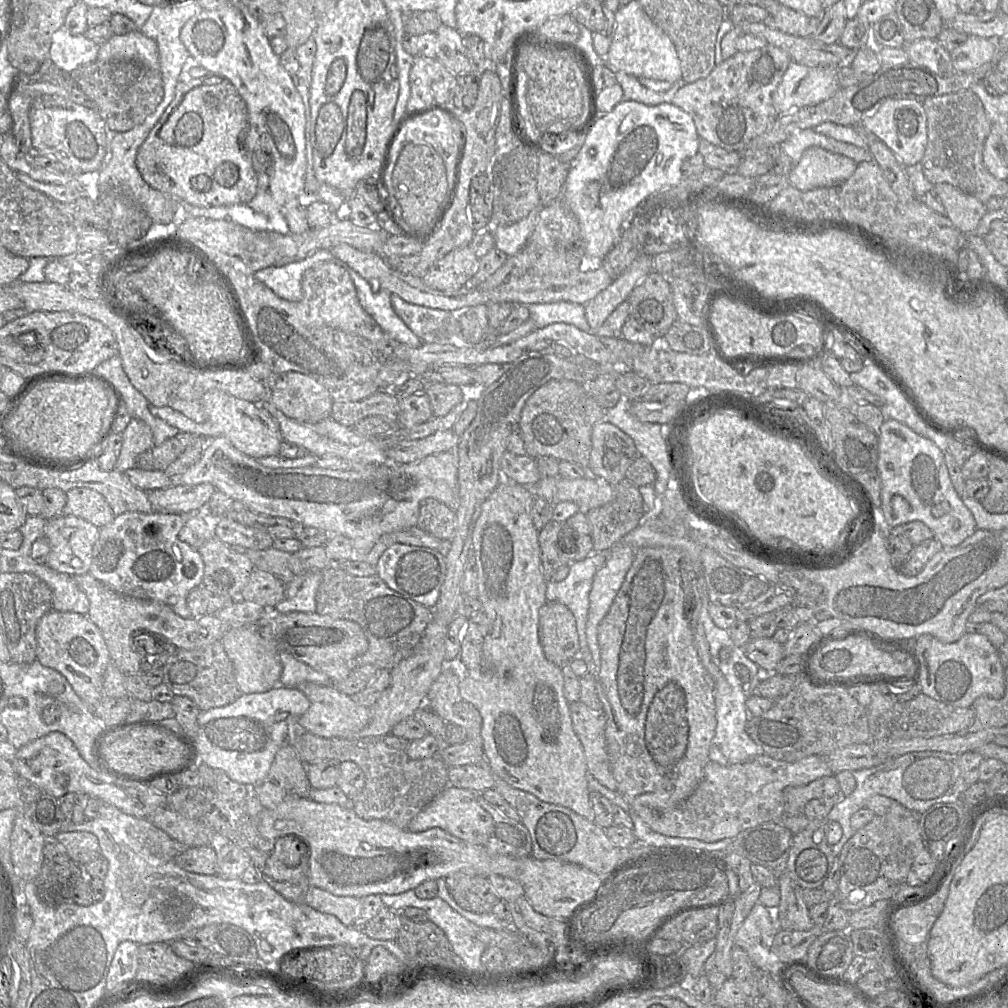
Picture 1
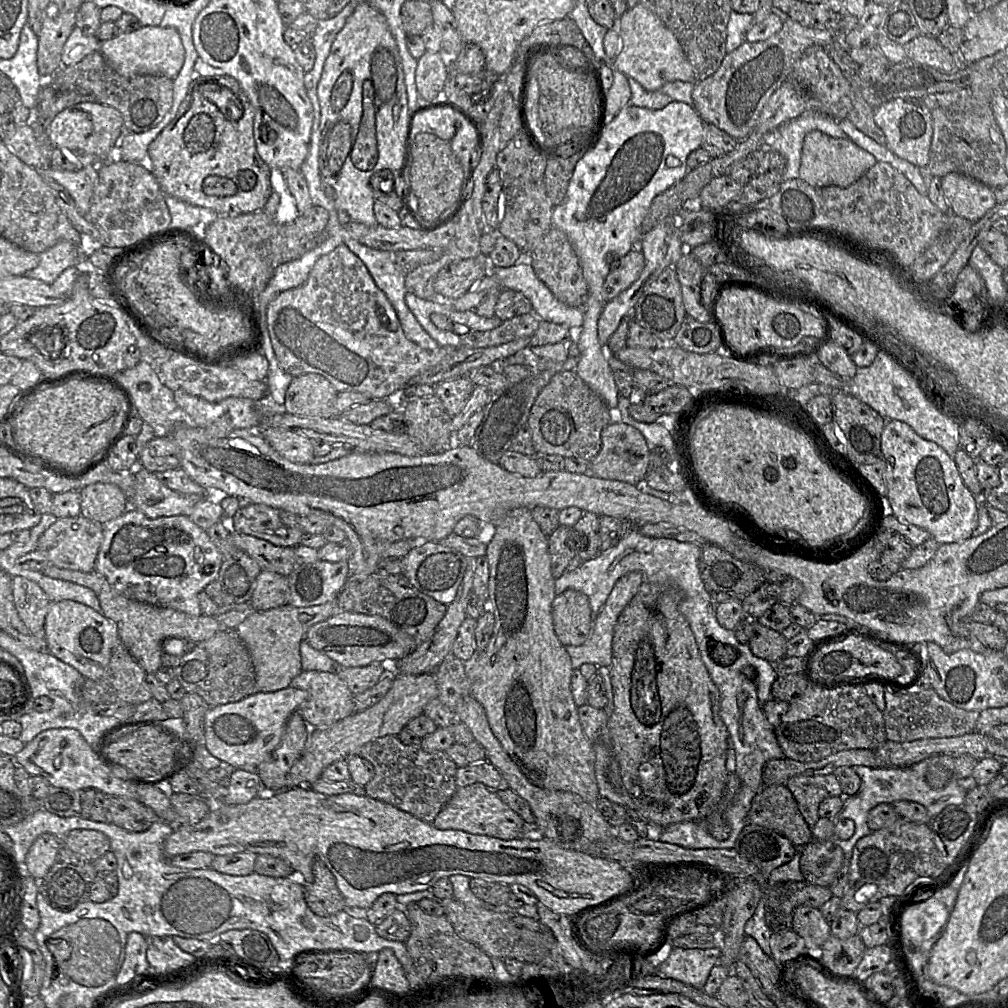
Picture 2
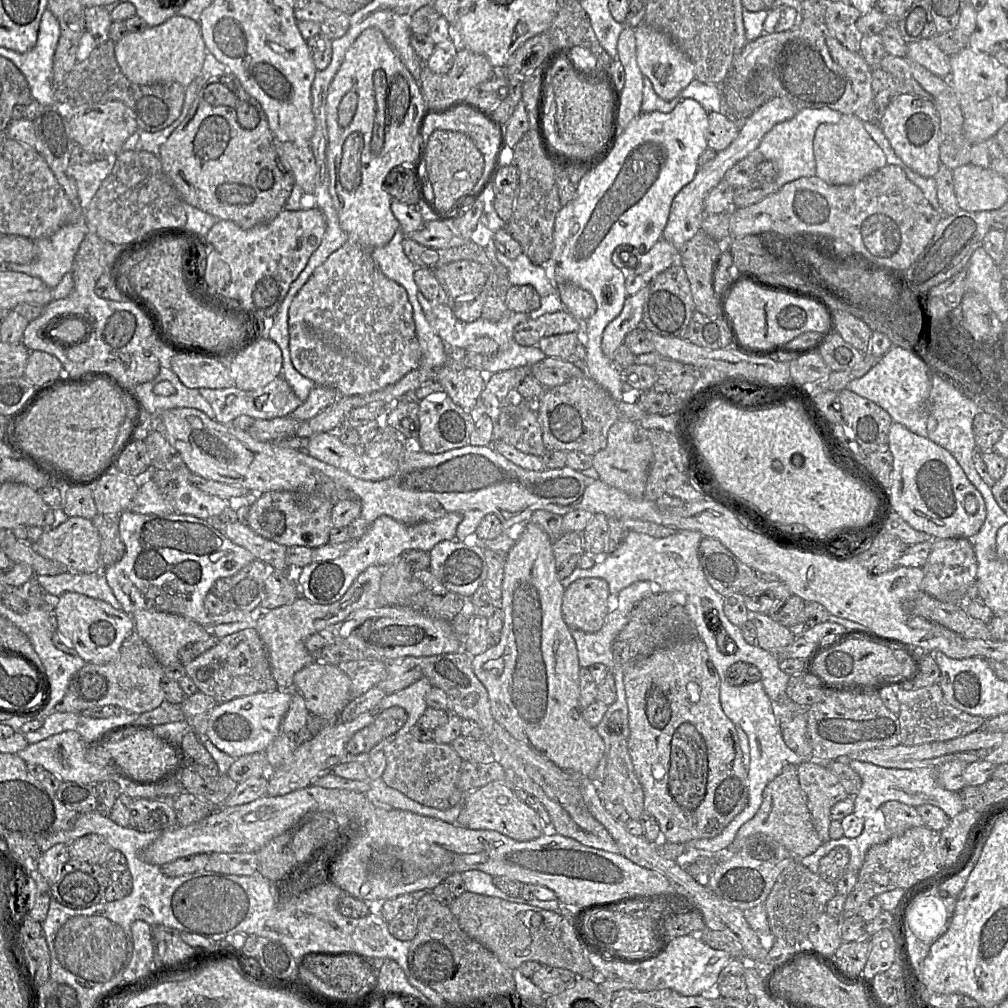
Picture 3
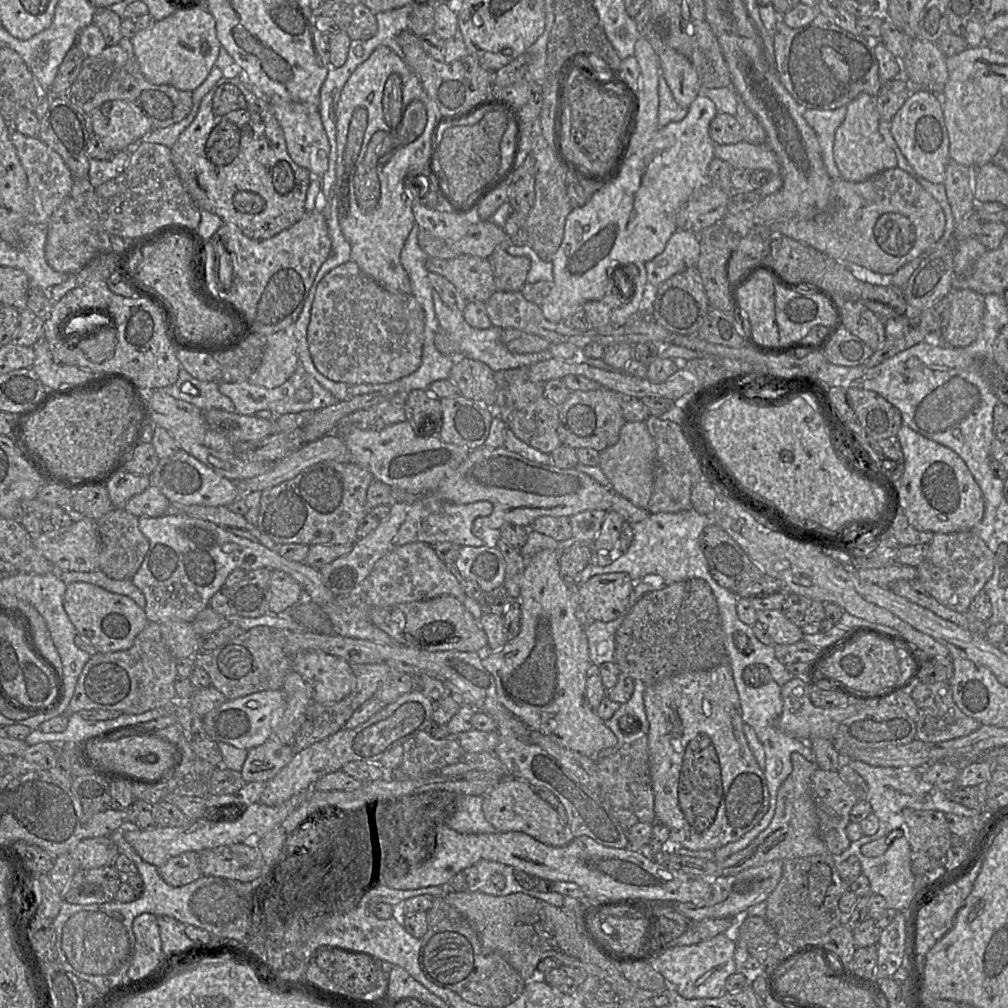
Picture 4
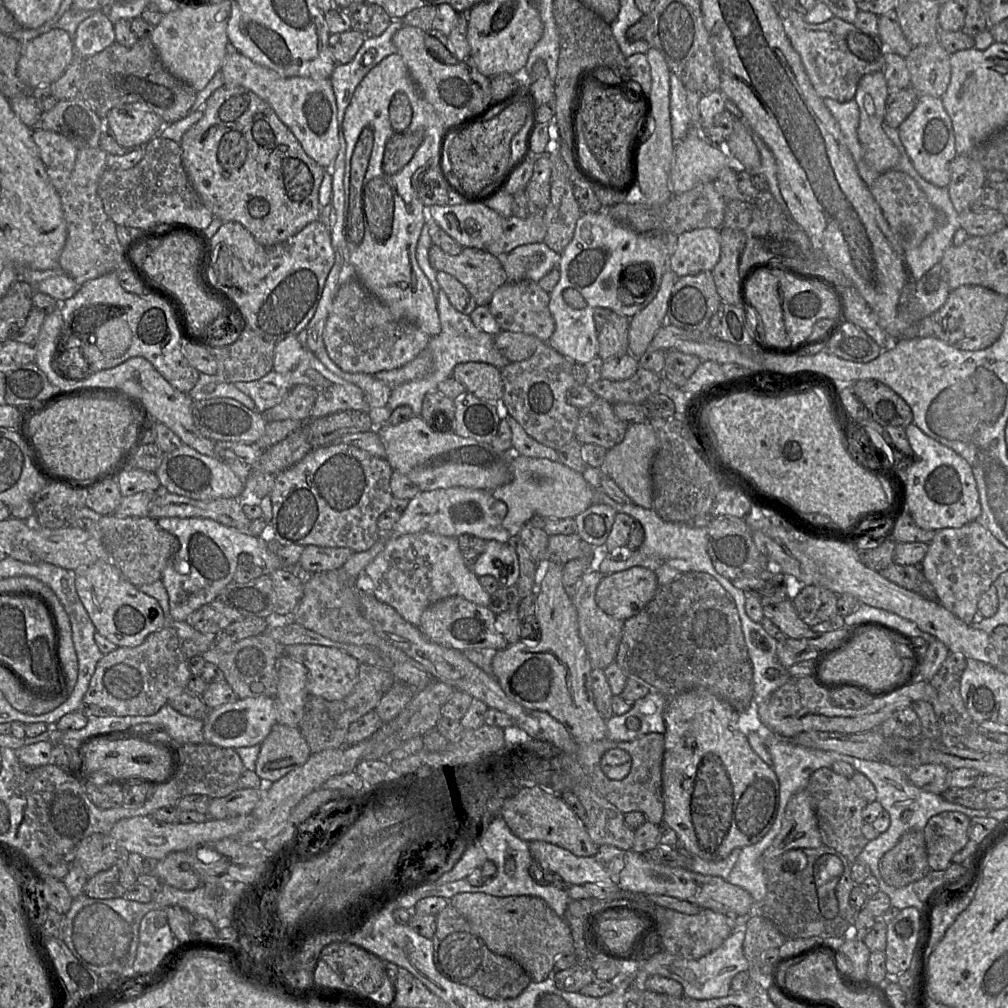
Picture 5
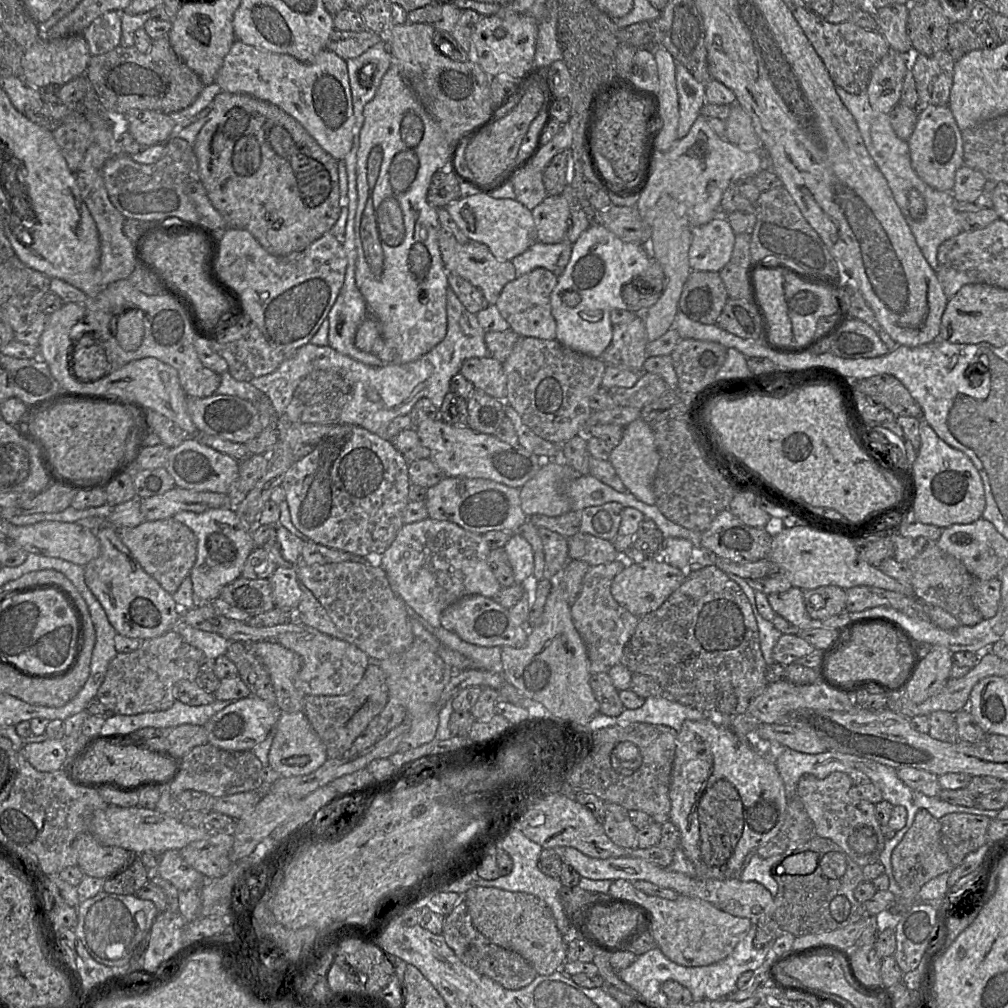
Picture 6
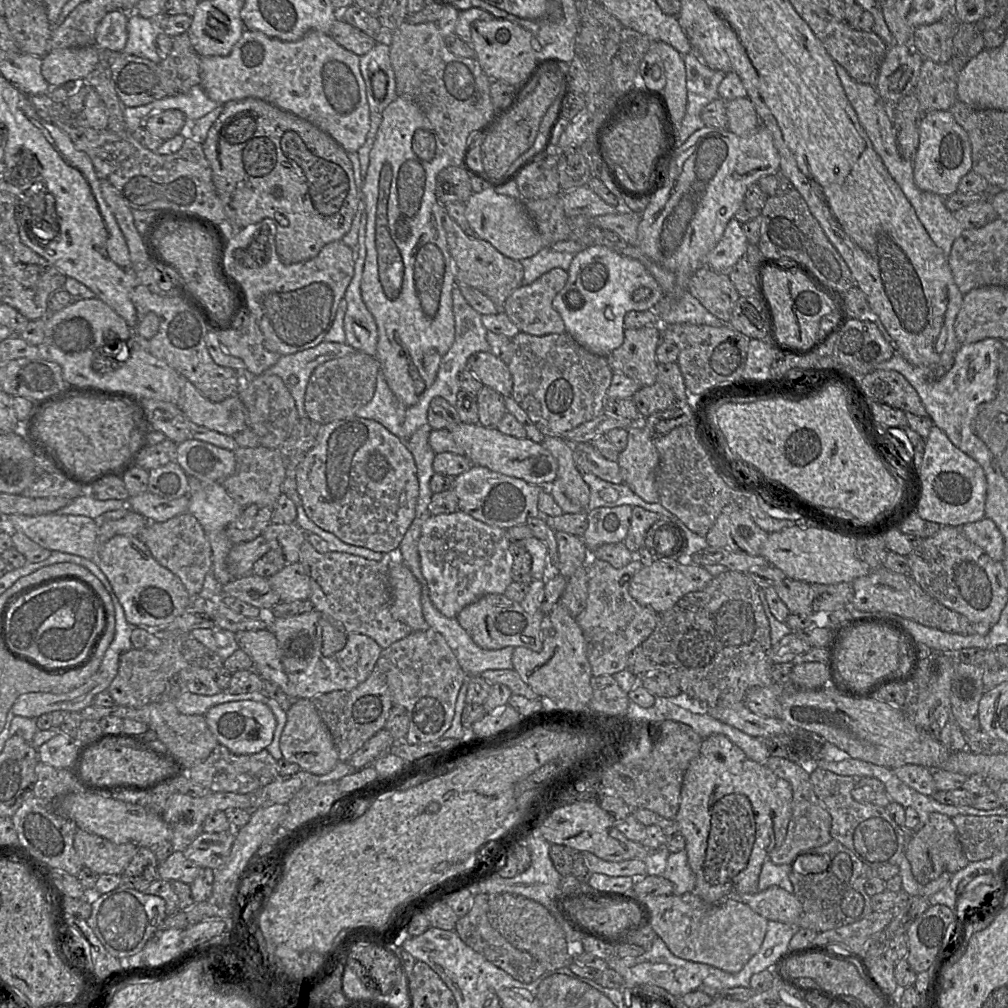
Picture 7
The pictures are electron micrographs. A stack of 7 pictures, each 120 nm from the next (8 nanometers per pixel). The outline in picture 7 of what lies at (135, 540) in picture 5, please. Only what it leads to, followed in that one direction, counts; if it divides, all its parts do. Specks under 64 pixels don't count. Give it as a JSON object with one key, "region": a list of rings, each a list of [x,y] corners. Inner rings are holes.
{"region":[[[186,512],[162,523],[150,522],[137,537],[159,564],[180,578],[191,598],[198,596],[211,571],[212,553],[205,531],[193,515]]]}

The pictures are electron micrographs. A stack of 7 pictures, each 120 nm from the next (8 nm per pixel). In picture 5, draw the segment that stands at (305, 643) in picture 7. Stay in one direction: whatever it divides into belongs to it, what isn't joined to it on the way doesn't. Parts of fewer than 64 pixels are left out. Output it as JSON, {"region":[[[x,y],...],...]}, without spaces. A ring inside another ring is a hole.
{"region":[[[294,644],[285,646],[285,653],[301,662],[307,668],[307,690],[309,695],[326,700],[341,700],[354,688],[360,662],[350,654],[334,647],[315,644]]]}

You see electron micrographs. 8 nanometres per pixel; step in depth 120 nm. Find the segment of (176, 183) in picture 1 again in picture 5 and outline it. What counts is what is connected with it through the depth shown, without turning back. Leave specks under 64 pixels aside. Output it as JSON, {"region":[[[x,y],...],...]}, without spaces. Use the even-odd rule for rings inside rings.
{"region":[[[223,84],[216,89],[204,104],[204,115],[182,137],[181,160],[184,170],[203,204],[212,212],[214,217],[223,222],[241,224],[253,238],[263,246],[276,245],[300,232],[306,225],[319,220],[319,189],[324,179],[325,168],[310,158],[292,132],[280,121],[273,109],[250,90],[238,86]]]}

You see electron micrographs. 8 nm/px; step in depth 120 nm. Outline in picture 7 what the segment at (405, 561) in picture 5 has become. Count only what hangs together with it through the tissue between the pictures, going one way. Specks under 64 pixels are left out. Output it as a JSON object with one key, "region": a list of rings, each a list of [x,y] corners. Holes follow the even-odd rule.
{"region":[[[462,511],[431,515],[422,525],[418,553],[423,587],[435,608],[449,618],[485,595],[504,594],[513,582],[506,529],[489,526]]]}

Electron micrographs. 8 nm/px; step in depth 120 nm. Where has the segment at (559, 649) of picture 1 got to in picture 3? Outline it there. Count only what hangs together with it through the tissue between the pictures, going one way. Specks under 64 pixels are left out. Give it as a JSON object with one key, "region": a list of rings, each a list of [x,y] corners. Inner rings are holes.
{"region":[[[602,578],[577,579],[564,591],[563,620],[571,631],[594,633],[602,627],[615,597],[610,596],[608,583]]]}

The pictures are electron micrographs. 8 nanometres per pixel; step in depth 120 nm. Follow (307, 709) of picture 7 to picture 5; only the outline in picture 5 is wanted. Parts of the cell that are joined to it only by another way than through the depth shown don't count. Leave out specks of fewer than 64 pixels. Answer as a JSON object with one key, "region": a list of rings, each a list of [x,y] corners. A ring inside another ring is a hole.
{"region":[[[276,723],[261,742],[254,772],[262,781],[275,782],[290,771],[304,764],[312,754],[298,727]]]}

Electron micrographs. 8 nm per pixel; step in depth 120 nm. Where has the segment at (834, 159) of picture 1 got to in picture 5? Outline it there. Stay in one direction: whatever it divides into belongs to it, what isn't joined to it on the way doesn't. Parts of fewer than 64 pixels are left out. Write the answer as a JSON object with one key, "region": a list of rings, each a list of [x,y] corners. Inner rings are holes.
{"region":[[[882,71],[872,72],[863,76],[854,96],[860,113],[857,136],[863,151],[862,158],[870,168],[878,173],[893,169],[899,162],[897,148],[882,130],[888,96],[887,82]]]}

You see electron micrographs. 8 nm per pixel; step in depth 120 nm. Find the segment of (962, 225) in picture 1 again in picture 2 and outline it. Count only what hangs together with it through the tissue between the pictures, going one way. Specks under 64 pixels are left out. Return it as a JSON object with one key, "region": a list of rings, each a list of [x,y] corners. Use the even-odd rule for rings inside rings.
{"region":[[[962,173],[945,175],[941,187],[950,212],[972,223],[997,204],[992,188]]]}

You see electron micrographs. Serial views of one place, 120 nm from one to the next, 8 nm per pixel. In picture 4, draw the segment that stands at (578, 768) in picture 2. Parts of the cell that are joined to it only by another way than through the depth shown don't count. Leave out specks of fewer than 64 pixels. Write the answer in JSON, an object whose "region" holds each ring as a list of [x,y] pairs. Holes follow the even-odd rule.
{"region":[[[542,550],[527,558],[518,599],[521,608],[520,631],[499,650],[482,659],[493,676],[499,702],[530,730],[552,739],[558,745],[589,758],[617,744],[614,733],[590,707],[586,694],[587,670],[591,666],[588,640],[577,618],[576,587],[568,586],[560,575],[559,552]]]}

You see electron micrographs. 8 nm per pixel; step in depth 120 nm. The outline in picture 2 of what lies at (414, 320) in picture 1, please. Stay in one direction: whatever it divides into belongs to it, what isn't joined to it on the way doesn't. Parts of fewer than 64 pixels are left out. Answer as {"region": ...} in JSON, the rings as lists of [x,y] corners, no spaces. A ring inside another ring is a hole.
{"region":[[[407,292],[405,303],[416,317],[423,329],[436,341],[439,346],[458,348],[462,346],[461,338],[469,332],[492,330],[503,322],[495,315],[491,318],[479,316],[474,310],[457,311],[452,306],[454,300],[427,300]]]}

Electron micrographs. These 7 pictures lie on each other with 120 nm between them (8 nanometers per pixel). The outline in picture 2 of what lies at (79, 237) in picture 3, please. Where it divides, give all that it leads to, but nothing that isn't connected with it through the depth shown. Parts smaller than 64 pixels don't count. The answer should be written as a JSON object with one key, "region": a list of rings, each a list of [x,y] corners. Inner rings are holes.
{"region":[[[60,241],[40,253],[38,266],[24,275],[51,285],[65,269],[75,266],[81,257],[78,245],[69,241]]]}

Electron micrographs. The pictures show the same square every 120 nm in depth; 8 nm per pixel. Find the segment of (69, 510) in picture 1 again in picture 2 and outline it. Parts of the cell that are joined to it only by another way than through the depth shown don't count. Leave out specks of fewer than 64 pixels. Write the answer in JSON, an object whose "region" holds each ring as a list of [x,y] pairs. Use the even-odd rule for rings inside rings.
{"region":[[[95,483],[82,488],[80,515],[100,525],[120,517],[129,508],[129,500],[114,484]]]}

